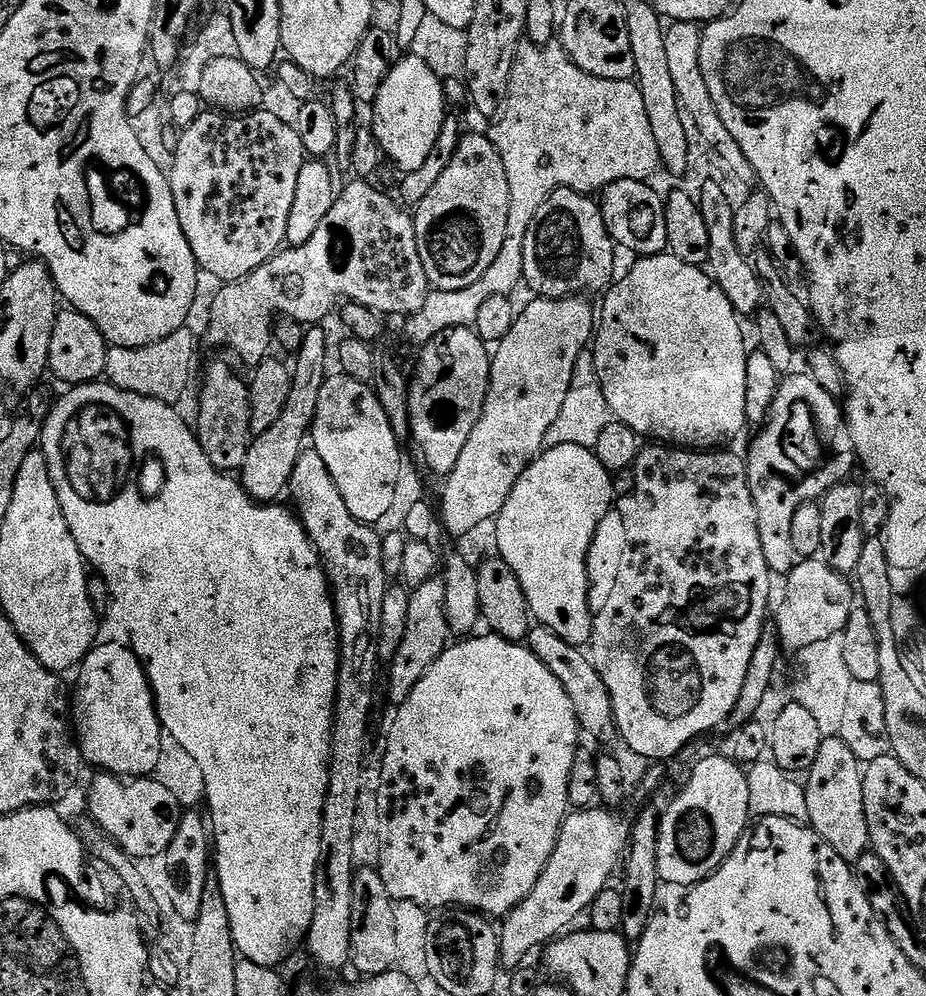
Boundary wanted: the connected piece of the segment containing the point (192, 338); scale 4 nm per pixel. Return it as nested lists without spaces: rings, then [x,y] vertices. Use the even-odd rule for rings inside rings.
[[[188,327],[141,348],[109,347],[104,376],[107,383],[134,394],[161,400],[163,404],[175,405],[184,396],[192,380],[192,359],[196,356],[197,336]]]

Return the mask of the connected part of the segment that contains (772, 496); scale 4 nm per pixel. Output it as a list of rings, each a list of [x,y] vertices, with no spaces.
[[[788,374],[779,381],[779,388],[777,396],[773,400],[773,406],[768,412],[766,421],[764,421],[760,432],[752,440],[752,449],[746,452],[746,463],[748,466],[748,481],[750,482],[750,494],[754,498],[754,506],[758,510],[758,538],[762,538],[762,554],[766,554],[766,562],[768,563],[769,572],[775,574],[777,577],[787,577],[789,572],[793,572],[798,563],[798,557],[794,550],[793,541],[793,523],[794,514],[798,511],[798,506],[807,504],[809,502],[819,501],[825,496],[830,488],[845,483],[849,479],[848,476],[852,472],[852,467],[857,467],[858,461],[856,459],[856,447],[850,438],[850,430],[848,429],[848,422],[844,415],[844,410],[841,401],[835,396],[826,394],[826,390],[822,390],[822,386],[818,386],[818,382],[814,382],[814,378],[807,374]]]

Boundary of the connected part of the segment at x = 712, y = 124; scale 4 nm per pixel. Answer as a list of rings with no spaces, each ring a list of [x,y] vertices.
[[[681,20],[667,25],[664,37],[666,38],[666,55],[670,65],[670,75],[674,81],[674,90],[678,90],[681,109],[690,121],[691,127],[716,151],[716,156],[741,180],[744,184],[757,183],[754,166],[750,166],[750,158],[742,154],[742,146],[734,142],[726,122],[722,122],[722,114],[718,114],[718,106],[714,106],[714,98],[710,98],[710,90],[706,87],[706,78],[702,78],[700,65],[700,51],[702,50],[702,28],[699,23],[687,24]]]

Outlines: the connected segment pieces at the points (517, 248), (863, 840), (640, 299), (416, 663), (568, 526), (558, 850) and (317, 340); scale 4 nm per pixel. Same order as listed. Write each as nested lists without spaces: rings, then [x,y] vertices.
[[[525,43],[516,53],[516,61],[508,83],[508,99],[490,131],[492,144],[502,158],[502,166],[506,170],[506,178],[510,186],[510,218],[506,226],[506,242],[494,258],[490,270],[474,282],[474,286],[466,286],[466,290],[453,292],[429,291],[426,302],[420,309],[407,317],[404,332],[408,340],[415,346],[430,343],[442,330],[451,328],[472,328],[478,318],[478,309],[486,302],[486,298],[495,296],[511,297],[516,287],[521,287],[524,278],[524,239],[526,230],[530,230],[530,222],[534,222],[534,214],[560,188],[569,188],[575,192],[596,194],[619,180],[647,181],[661,167],[658,146],[654,146],[654,134],[650,134],[650,118],[646,118],[646,102],[642,102],[642,94],[632,80],[606,81],[591,76],[573,64],[559,47],[537,46]]]
[[[839,735],[823,737],[818,746],[818,758],[814,758],[814,766],[808,769],[804,784],[808,824],[823,840],[830,842],[830,846],[834,846],[834,854],[838,854],[838,858],[849,862],[862,858],[862,854],[870,848],[866,826],[866,806],[862,794],[863,785],[864,768],[862,761],[854,754],[854,750],[850,750],[850,746],[846,746],[846,742],[840,739]]]
[[[671,254],[645,256],[635,261],[637,264],[621,278],[617,279],[603,293],[604,305],[598,308],[598,327],[594,332],[594,355],[596,373],[606,394],[613,417],[619,423],[630,426],[641,438],[659,442],[664,446],[675,446],[689,450],[720,450],[728,444],[748,424],[746,416],[746,364],[749,349],[744,349],[744,332],[740,329],[741,317],[731,305],[730,299],[719,288],[711,275],[703,267],[682,262]]]
[[[432,577],[422,586],[411,591],[409,617],[406,624],[406,635],[402,646],[391,657],[388,676],[388,696],[394,706],[404,704],[410,691],[425,676],[426,670],[433,665],[445,651],[450,642],[448,619],[446,618],[446,590],[443,579]]]
[[[582,446],[545,447],[524,471],[522,478],[510,490],[503,510],[504,519],[498,523],[499,559],[514,570],[526,594],[528,610],[537,625],[549,628],[558,638],[577,646],[584,646],[592,639],[593,605],[588,605],[588,551],[594,534],[606,518],[614,503],[612,492],[613,473],[598,462],[595,451]]]
[[[591,806],[583,810],[573,811],[564,817],[564,825],[560,828],[558,842],[554,846],[554,854],[550,862],[542,870],[534,890],[523,900],[514,911],[503,917],[498,928],[500,938],[500,963],[505,969],[513,970],[520,967],[529,958],[528,952],[535,948],[543,949],[549,942],[557,939],[561,934],[567,933],[573,927],[572,924],[579,916],[583,917],[591,908],[594,898],[602,894],[604,888],[609,887],[612,875],[622,864],[622,857],[629,847],[630,824],[622,817],[616,816],[615,811],[604,806]]]
[[[312,326],[305,331],[303,344],[296,353],[296,364],[293,363],[292,366],[291,390],[286,400],[285,409],[282,410],[278,421],[270,426],[270,430],[259,433],[253,439],[246,454],[246,462],[239,470],[240,484],[250,494],[250,498],[257,500],[259,504],[271,504],[280,498],[279,495],[283,491],[284,493],[287,491],[291,485],[294,466],[297,465],[297,460],[304,451],[308,435],[311,433],[313,420],[317,416],[318,398],[321,397],[322,386],[328,377],[328,370],[326,370],[328,366],[328,336],[323,328],[322,326]]]

